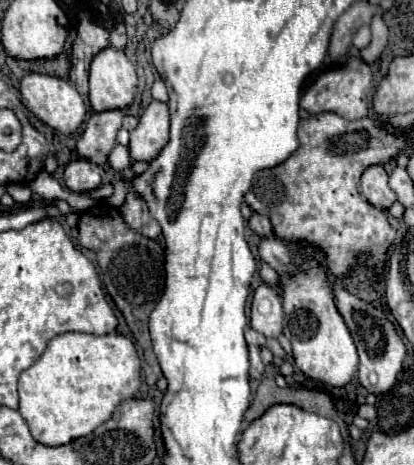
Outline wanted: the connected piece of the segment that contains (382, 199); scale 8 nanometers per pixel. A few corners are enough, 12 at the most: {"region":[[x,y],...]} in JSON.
{"region":[[382,165],[362,173],[360,193],[386,211],[396,201]]}

